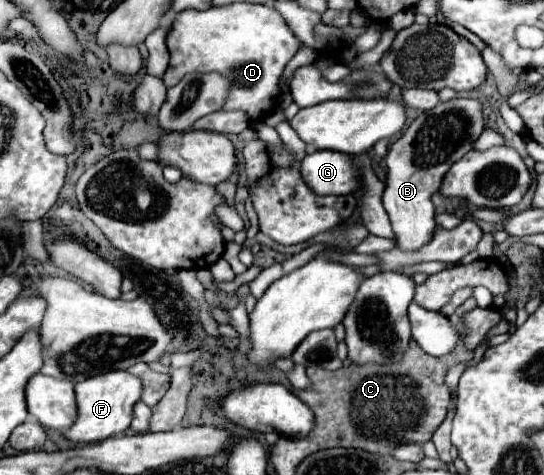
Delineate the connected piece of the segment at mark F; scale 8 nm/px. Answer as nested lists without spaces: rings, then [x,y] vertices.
[[[108,371],[106,375],[96,375],[86,381],[80,381],[74,387],[78,403],[78,419],[62,435],[72,443],[96,443],[112,435],[120,435],[130,427],[132,407],[140,399],[142,383],[126,371]]]

